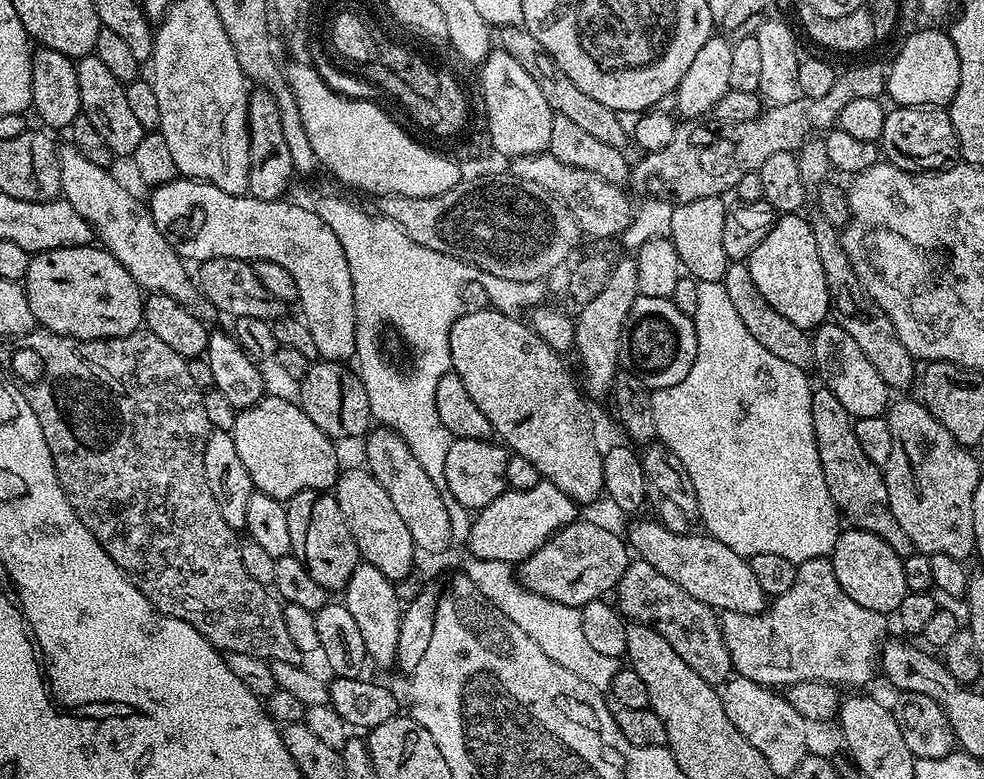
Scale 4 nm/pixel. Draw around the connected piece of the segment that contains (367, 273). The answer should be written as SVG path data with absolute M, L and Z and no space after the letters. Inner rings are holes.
M324 196L317 204L314 211L334 235L338 242L342 242L342 250L346 250L346 262L350 262L350 278L354 282L354 302L356 303L356 355L355 363L360 363L358 375L362 386L366 386L366 398L370 398L370 410L372 419L377 425L394 430L406 442L410 448L410 454L418 458L422 470L434 482L438 494L442 494L442 503L446 505L446 514L450 518L450 530L452 542L456 546L467 545L468 535L472 529L472 516L469 509L464 508L450 494L450 486L446 486L446 454L453 442L453 435L446 426L442 426L442 418L438 418L438 410L434 406L434 394L438 388L438 382L444 377L445 372L452 371L452 359L450 358L450 330L454 322L464 312L462 302L462 290L464 283L470 278L469 265L464 264L458 258L438 254L438 250L430 250L426 246L418 246L394 222L385 220L379 214L367 216L360 208L339 200L336 196ZM389 324L396 328L396 332L408 343L412 351L413 368L409 372L399 372L390 361L384 357L380 349L380 331Z

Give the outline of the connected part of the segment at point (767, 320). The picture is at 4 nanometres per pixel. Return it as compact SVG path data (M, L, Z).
M729 263L722 283L730 302L734 305L734 310L738 313L738 318L742 318L746 330L750 330L750 334L754 334L754 338L758 338L758 342L762 342L762 346L770 350L770 354L782 358L782 362L790 362L805 370L813 367L811 335L805 329L794 326L790 318L782 318L782 314L778 314L778 310L774 310L774 306L766 302L765 296L760 293L757 284L754 283L754 278L750 278L747 263Z

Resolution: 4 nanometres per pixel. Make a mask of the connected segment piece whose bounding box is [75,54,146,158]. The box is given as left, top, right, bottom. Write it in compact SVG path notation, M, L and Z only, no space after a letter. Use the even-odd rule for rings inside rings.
M95 54L79 57L75 65L81 113L90 118L94 130L98 130L102 142L106 142L113 157L132 157L134 150L138 150L138 142L142 142L146 130L138 123L136 115L130 111L130 106L126 102L126 85L118 82L118 78L114 78L114 74L110 74L110 69L103 64L102 58Z

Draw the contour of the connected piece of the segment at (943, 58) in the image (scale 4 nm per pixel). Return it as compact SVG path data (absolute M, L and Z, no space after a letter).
M924 28L921 32L912 32L900 44L892 65L887 65L886 96L893 101L893 105L906 106L948 106L951 105L954 94L958 90L960 81L960 63L958 50L954 50L954 42L947 31L939 32L936 28Z

